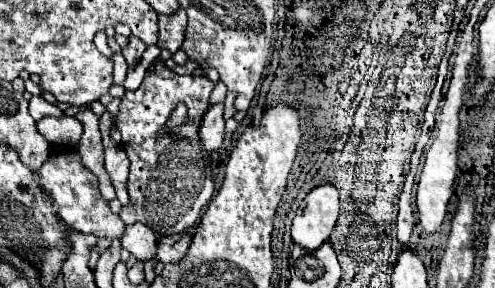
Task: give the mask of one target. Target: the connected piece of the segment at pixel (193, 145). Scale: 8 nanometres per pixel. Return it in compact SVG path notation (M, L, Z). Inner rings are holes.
M156 60L156 70L144 78L142 86L122 96L116 128L122 134L122 148L130 160L128 194L132 202L120 212L120 218L126 224L144 222L158 236L180 234L196 224L202 208L214 194L214 180L208 162L210 156L202 150L198 138L198 126L208 110L212 90L214 84L206 76L180 76L166 68L162 60ZM178 102L188 106L186 126L176 134L158 136L158 130L166 124Z

